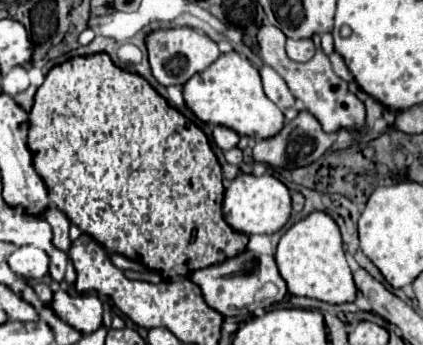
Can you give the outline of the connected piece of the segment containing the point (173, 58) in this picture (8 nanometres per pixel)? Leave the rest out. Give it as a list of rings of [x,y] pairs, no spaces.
[[[190,27],[180,29],[166,29],[166,31],[154,31],[146,39],[148,55],[150,55],[150,67],[154,77],[160,85],[184,85],[192,75],[204,71],[210,63],[214,63],[220,57],[218,45],[204,33],[198,33]]]

